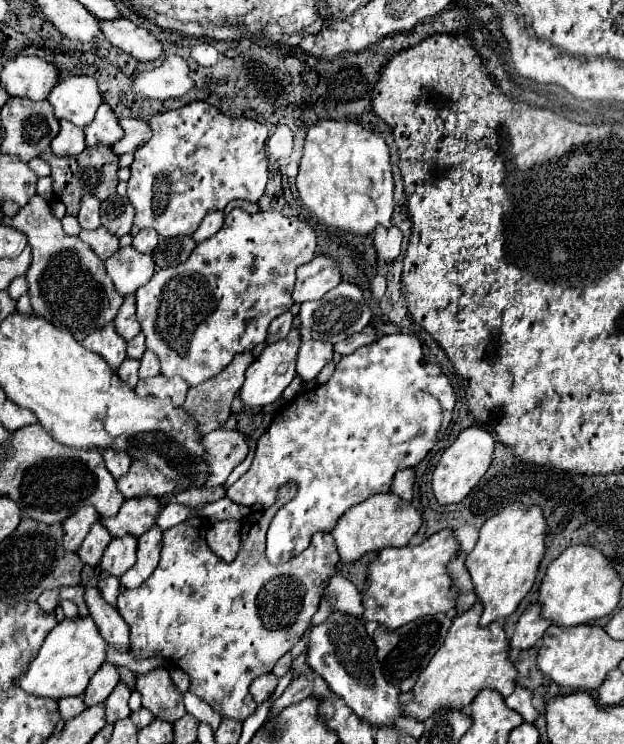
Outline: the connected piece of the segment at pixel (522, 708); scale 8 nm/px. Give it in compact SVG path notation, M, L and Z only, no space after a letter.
M517 687L513 691L513 695L509 695L505 699L505 703L507 703L507 707L515 709L517 713L521 713L527 723L535 723L537 717L539 717L539 711L531 705L531 693L527 689L523 689L523 687Z

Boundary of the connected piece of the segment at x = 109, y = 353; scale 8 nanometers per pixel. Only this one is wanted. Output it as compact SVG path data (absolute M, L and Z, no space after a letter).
M113 323L89 333L81 341L81 345L89 351L99 353L113 369L117 369L121 361L127 357L127 341L115 331Z

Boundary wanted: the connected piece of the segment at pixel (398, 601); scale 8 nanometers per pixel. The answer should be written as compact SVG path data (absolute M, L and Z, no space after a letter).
M443 529L433 533L421 545L407 545L401 549L385 547L383 551L379 551L377 559L367 569L369 587L363 592L363 617L367 621L387 625L387 629L395 631L419 617L453 611L457 593L453 579L449 577L447 563L459 555L459 549L461 545L455 539L453 531Z

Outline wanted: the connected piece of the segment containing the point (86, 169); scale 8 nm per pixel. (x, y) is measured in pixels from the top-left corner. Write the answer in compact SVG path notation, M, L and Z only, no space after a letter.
M95 145L95 147L87 147L81 155L77 157L57 157L51 153L51 149L47 147L41 157L51 165L51 179L53 179L53 193L59 201L63 201L67 205L67 213L69 215L77 215L79 213L79 203L81 197L85 193L95 195L99 201L105 201L107 197L111 197L115 193L115 187L119 183L117 179L117 171L119 171L119 157L113 153L111 147L107 145Z

